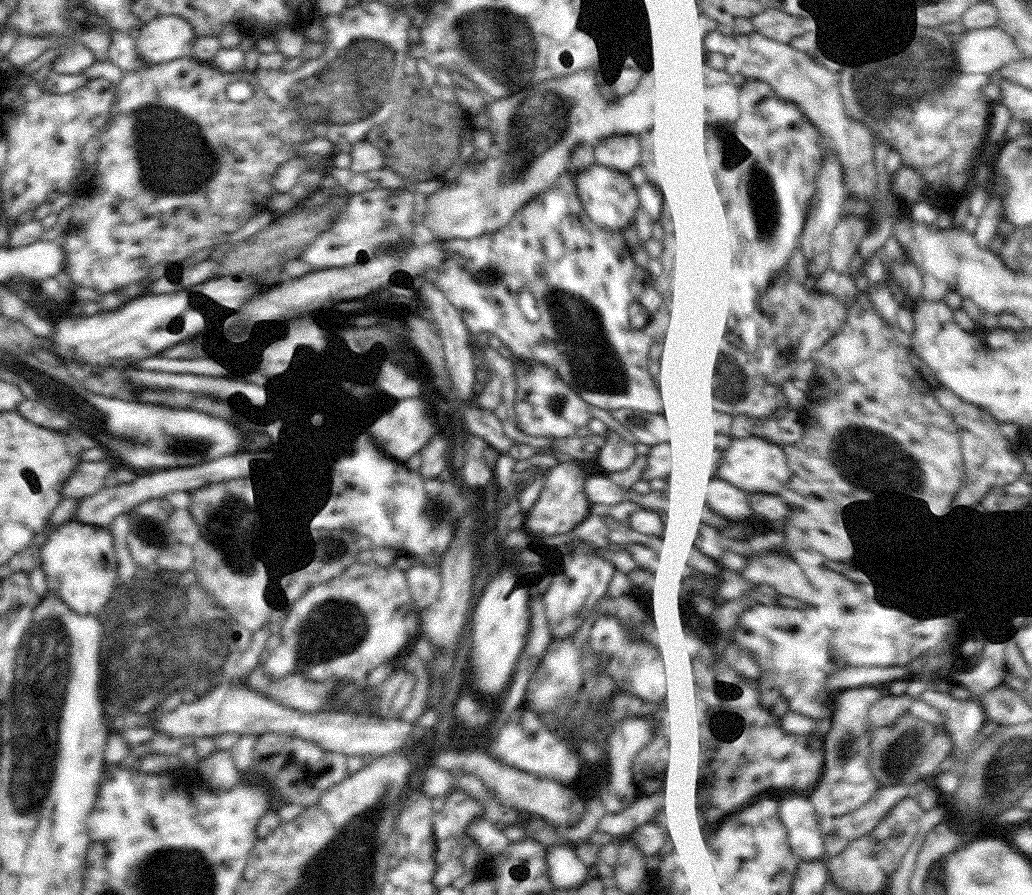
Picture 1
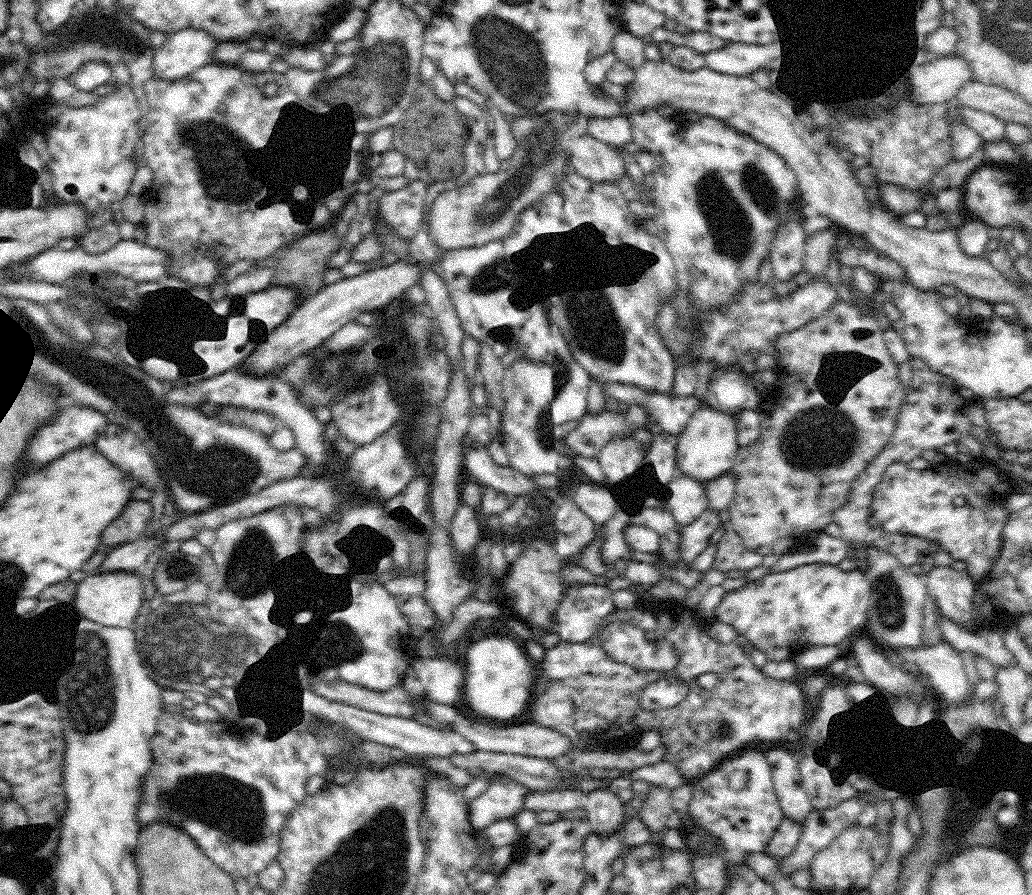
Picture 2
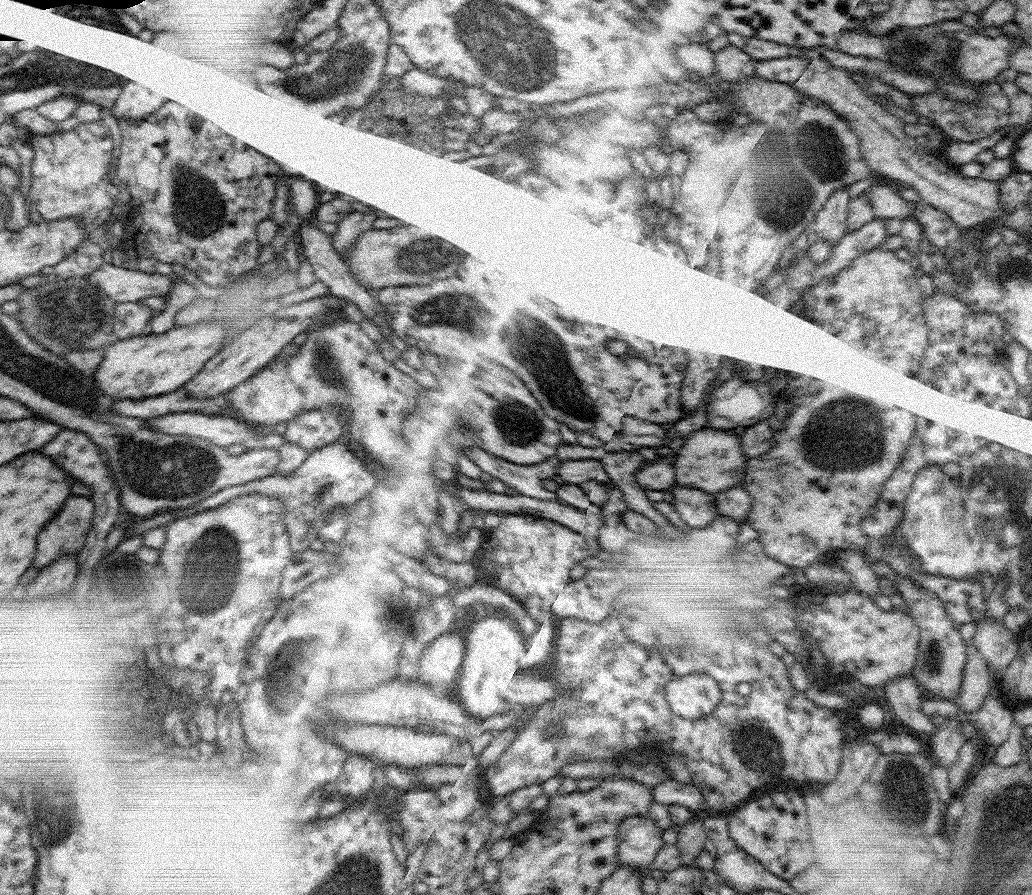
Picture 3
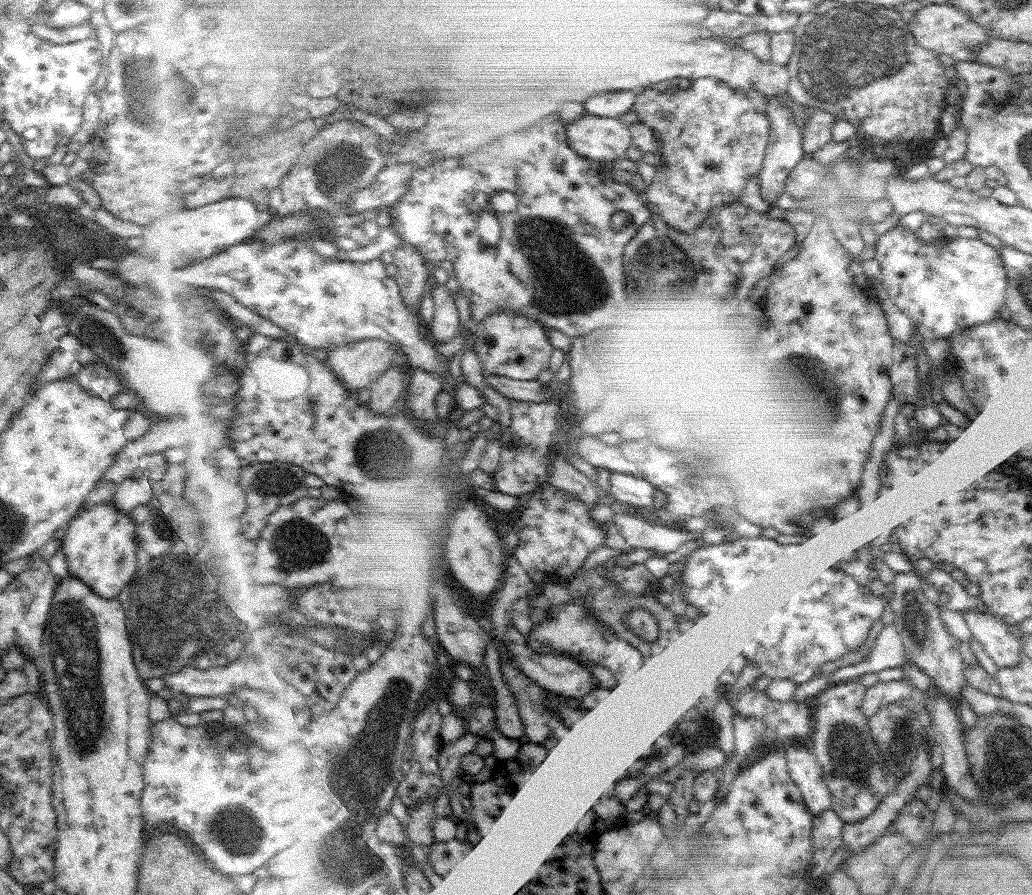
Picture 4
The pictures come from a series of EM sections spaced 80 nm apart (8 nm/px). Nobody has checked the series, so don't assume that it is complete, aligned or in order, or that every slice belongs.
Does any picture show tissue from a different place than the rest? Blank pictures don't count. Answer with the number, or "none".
none

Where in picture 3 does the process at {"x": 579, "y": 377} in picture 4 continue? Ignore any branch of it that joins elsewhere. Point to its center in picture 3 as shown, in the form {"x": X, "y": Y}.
{"x": 619, "y": 465}

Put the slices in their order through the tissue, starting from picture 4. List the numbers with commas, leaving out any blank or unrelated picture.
4, 1, 2, 3

